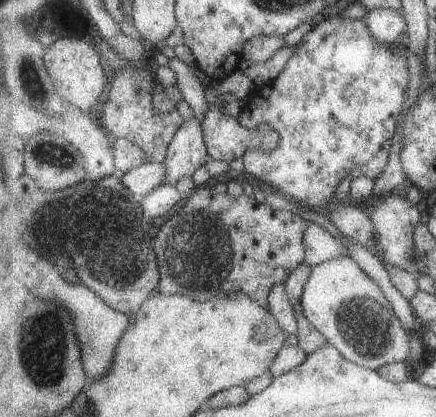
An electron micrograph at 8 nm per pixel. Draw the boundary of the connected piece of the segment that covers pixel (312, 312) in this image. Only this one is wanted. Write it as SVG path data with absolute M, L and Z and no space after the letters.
M338 256L317 264L308 278L301 302L308 320L326 336L342 354L367 369L382 369L395 362L406 363L412 354L412 336L400 320L391 301L386 298L383 287L370 274L366 274L352 257Z

